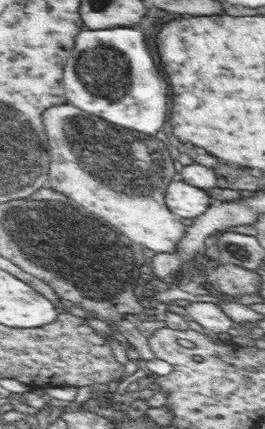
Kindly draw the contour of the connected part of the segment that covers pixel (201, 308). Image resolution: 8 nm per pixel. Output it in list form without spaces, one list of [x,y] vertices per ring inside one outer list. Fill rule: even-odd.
[[[192,302],[185,310],[193,322],[203,326],[207,332],[223,334],[233,328],[233,321],[215,303]]]

